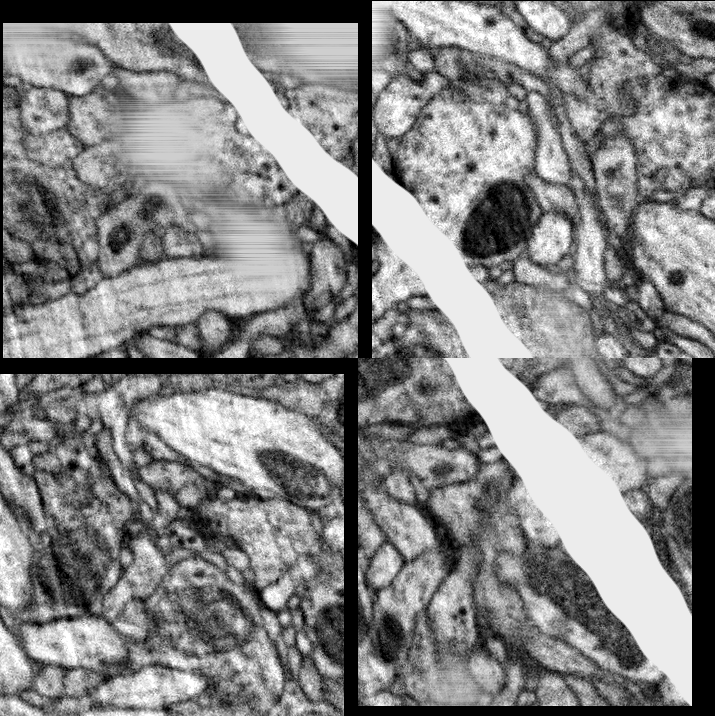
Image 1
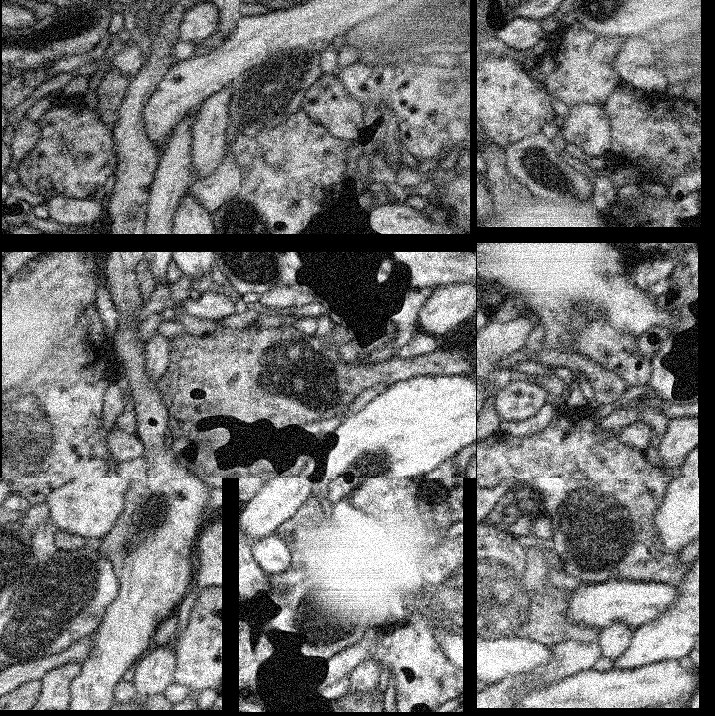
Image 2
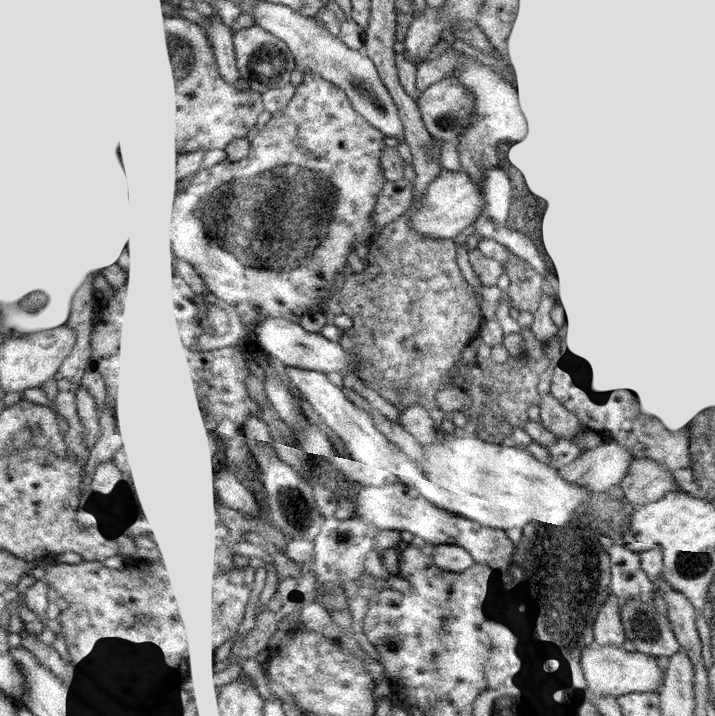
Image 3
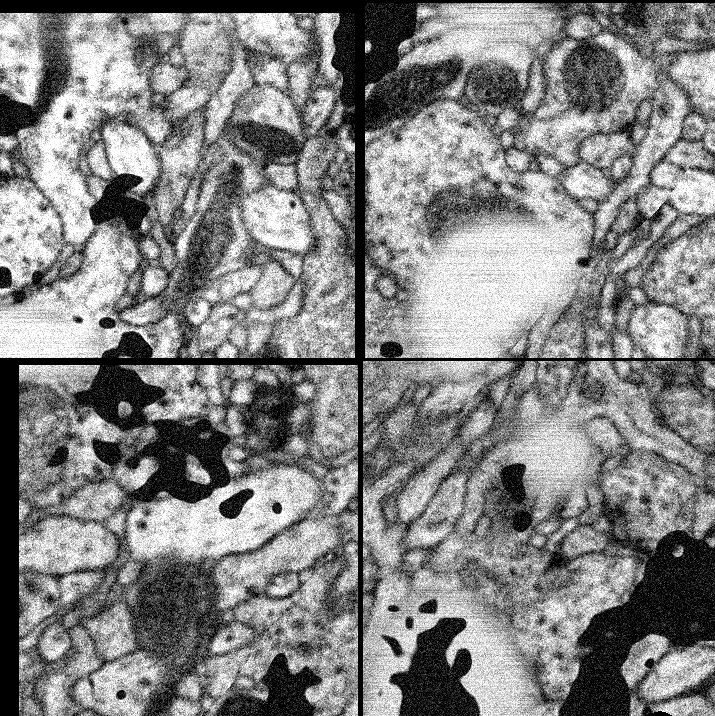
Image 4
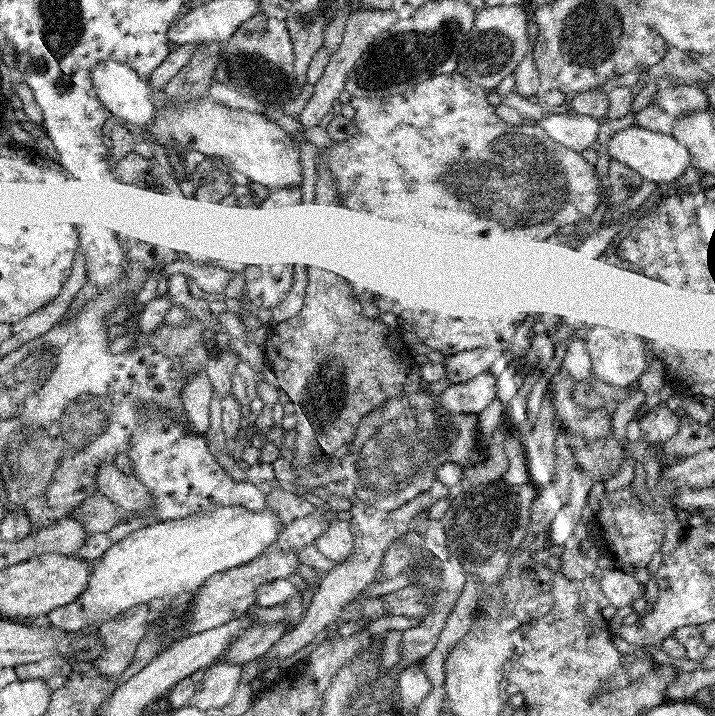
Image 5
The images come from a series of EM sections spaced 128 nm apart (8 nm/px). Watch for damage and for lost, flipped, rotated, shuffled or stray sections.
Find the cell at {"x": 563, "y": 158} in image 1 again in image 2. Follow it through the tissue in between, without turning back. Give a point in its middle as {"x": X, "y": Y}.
{"x": 208, "y": 134}

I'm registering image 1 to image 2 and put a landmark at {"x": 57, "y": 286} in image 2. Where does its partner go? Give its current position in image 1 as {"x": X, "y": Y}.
{"x": 691, "y": 259}

